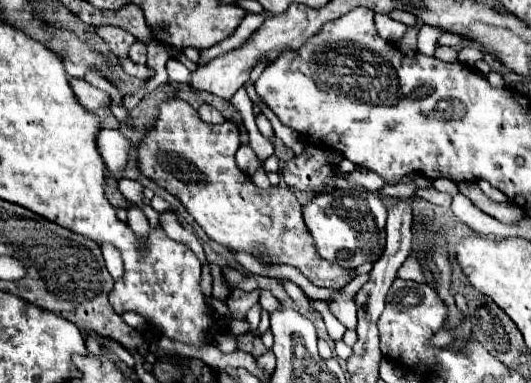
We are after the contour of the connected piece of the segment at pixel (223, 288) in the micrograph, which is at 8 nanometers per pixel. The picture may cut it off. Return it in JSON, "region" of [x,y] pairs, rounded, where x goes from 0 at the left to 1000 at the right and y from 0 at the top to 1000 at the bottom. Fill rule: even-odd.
{"region":[[[395,687],[395,718],[399,718],[399,770],[411,781],[426,781],[433,770],[433,755],[422,739],[418,702],[407,687]]]}

